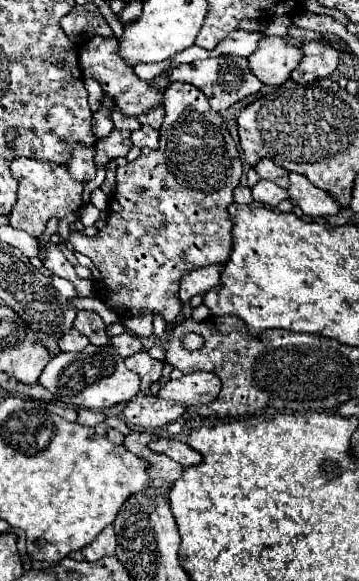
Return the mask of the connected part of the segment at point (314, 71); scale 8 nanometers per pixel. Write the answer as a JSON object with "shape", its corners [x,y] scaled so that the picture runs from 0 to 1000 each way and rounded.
{"shape":[[[872,69],[872,72],[844,76],[838,86],[850,96],[833,107],[833,114],[811,124],[811,134],[822,141],[889,138],[933,124],[939,107],[944,107],[944,90],[928,79],[916,79],[916,72]]]}

